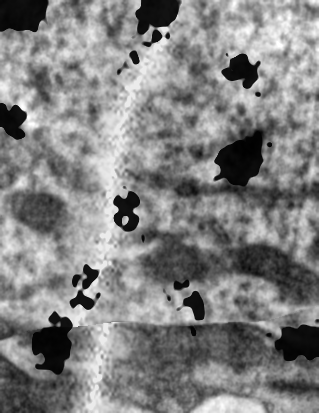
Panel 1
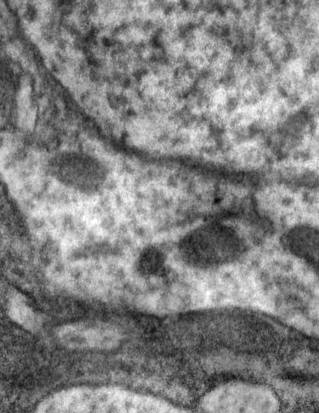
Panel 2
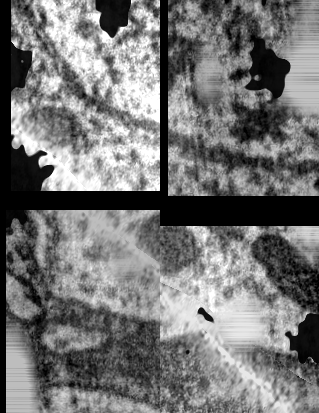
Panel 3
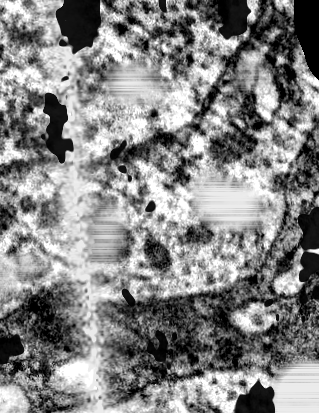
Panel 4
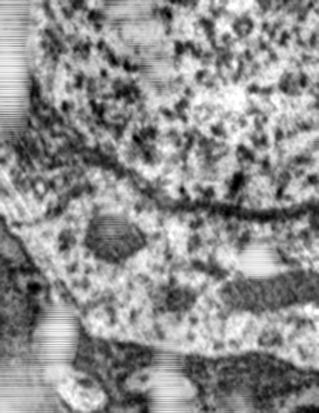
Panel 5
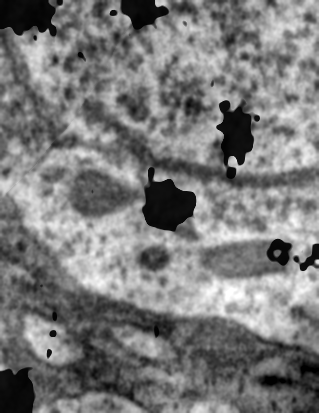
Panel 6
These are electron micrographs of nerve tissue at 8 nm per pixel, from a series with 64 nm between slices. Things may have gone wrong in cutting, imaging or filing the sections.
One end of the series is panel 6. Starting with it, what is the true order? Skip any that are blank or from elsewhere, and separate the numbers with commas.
6, 5, 1, 2, 3, 4

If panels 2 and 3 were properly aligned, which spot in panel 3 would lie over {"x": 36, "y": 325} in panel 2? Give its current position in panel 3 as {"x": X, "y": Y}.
{"x": 38, "y": 322}

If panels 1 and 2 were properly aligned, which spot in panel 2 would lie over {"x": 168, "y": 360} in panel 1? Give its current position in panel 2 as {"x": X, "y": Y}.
{"x": 178, "y": 346}

